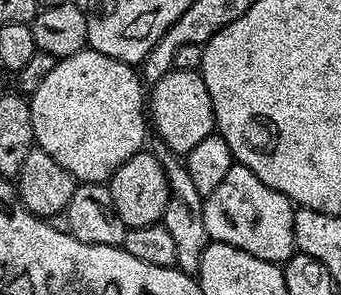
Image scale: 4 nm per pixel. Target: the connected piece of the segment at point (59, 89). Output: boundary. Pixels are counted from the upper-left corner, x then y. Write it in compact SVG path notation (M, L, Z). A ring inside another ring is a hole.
M90 49L58 60L53 73L41 81L29 99L38 150L49 153L49 157L53 157L53 161L57 161L57 165L64 167L80 184L110 180L119 166L129 161L129 157L144 150L143 138L147 131L149 135L149 123L145 118L145 87L143 91L142 86L144 84L132 64L105 57Z

